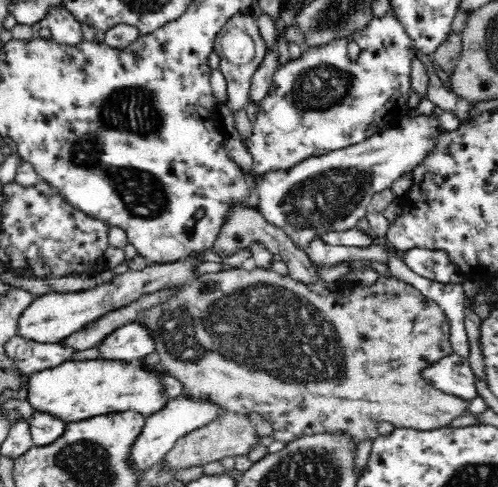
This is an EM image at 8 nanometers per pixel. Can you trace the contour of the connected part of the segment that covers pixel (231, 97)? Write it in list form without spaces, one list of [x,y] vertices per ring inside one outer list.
[[[236,14],[230,18],[217,34],[213,52],[219,56],[220,72],[227,85],[228,105],[233,110],[245,108],[248,103],[251,79],[268,54],[266,39],[268,37],[259,30],[257,21],[249,14]]]

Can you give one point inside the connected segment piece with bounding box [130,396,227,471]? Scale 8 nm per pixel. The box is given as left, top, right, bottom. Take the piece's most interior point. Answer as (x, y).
(179, 416)

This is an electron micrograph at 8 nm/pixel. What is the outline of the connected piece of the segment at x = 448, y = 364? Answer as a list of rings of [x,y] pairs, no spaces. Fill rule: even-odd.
[[[450,353],[440,358],[434,364],[422,368],[420,375],[434,388],[446,394],[467,400],[479,396],[470,363],[459,354]]]

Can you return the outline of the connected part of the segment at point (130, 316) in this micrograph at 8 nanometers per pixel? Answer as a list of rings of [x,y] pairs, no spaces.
[[[178,287],[164,290],[158,289],[155,293],[142,295],[138,300],[128,303],[128,306],[107,312],[98,320],[90,322],[84,329],[78,330],[77,333],[72,333],[69,337],[56,343],[60,343],[62,347],[72,347],[74,351],[94,348],[94,346],[98,346],[102,342],[103,338],[106,338],[108,334],[114,332],[118,327],[131,323],[140,310],[146,310],[146,308],[170,298],[176,290],[178,290]]]

